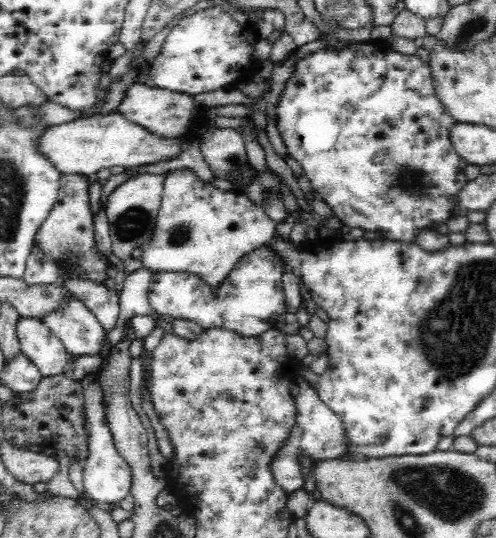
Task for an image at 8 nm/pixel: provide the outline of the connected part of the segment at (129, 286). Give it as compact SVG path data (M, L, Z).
M142 266L125 277L124 288L126 295L119 298L120 314L116 326L108 332L107 342L113 345L124 336L124 325L128 320L137 316L155 317L156 313L148 303L149 284L153 271Z

